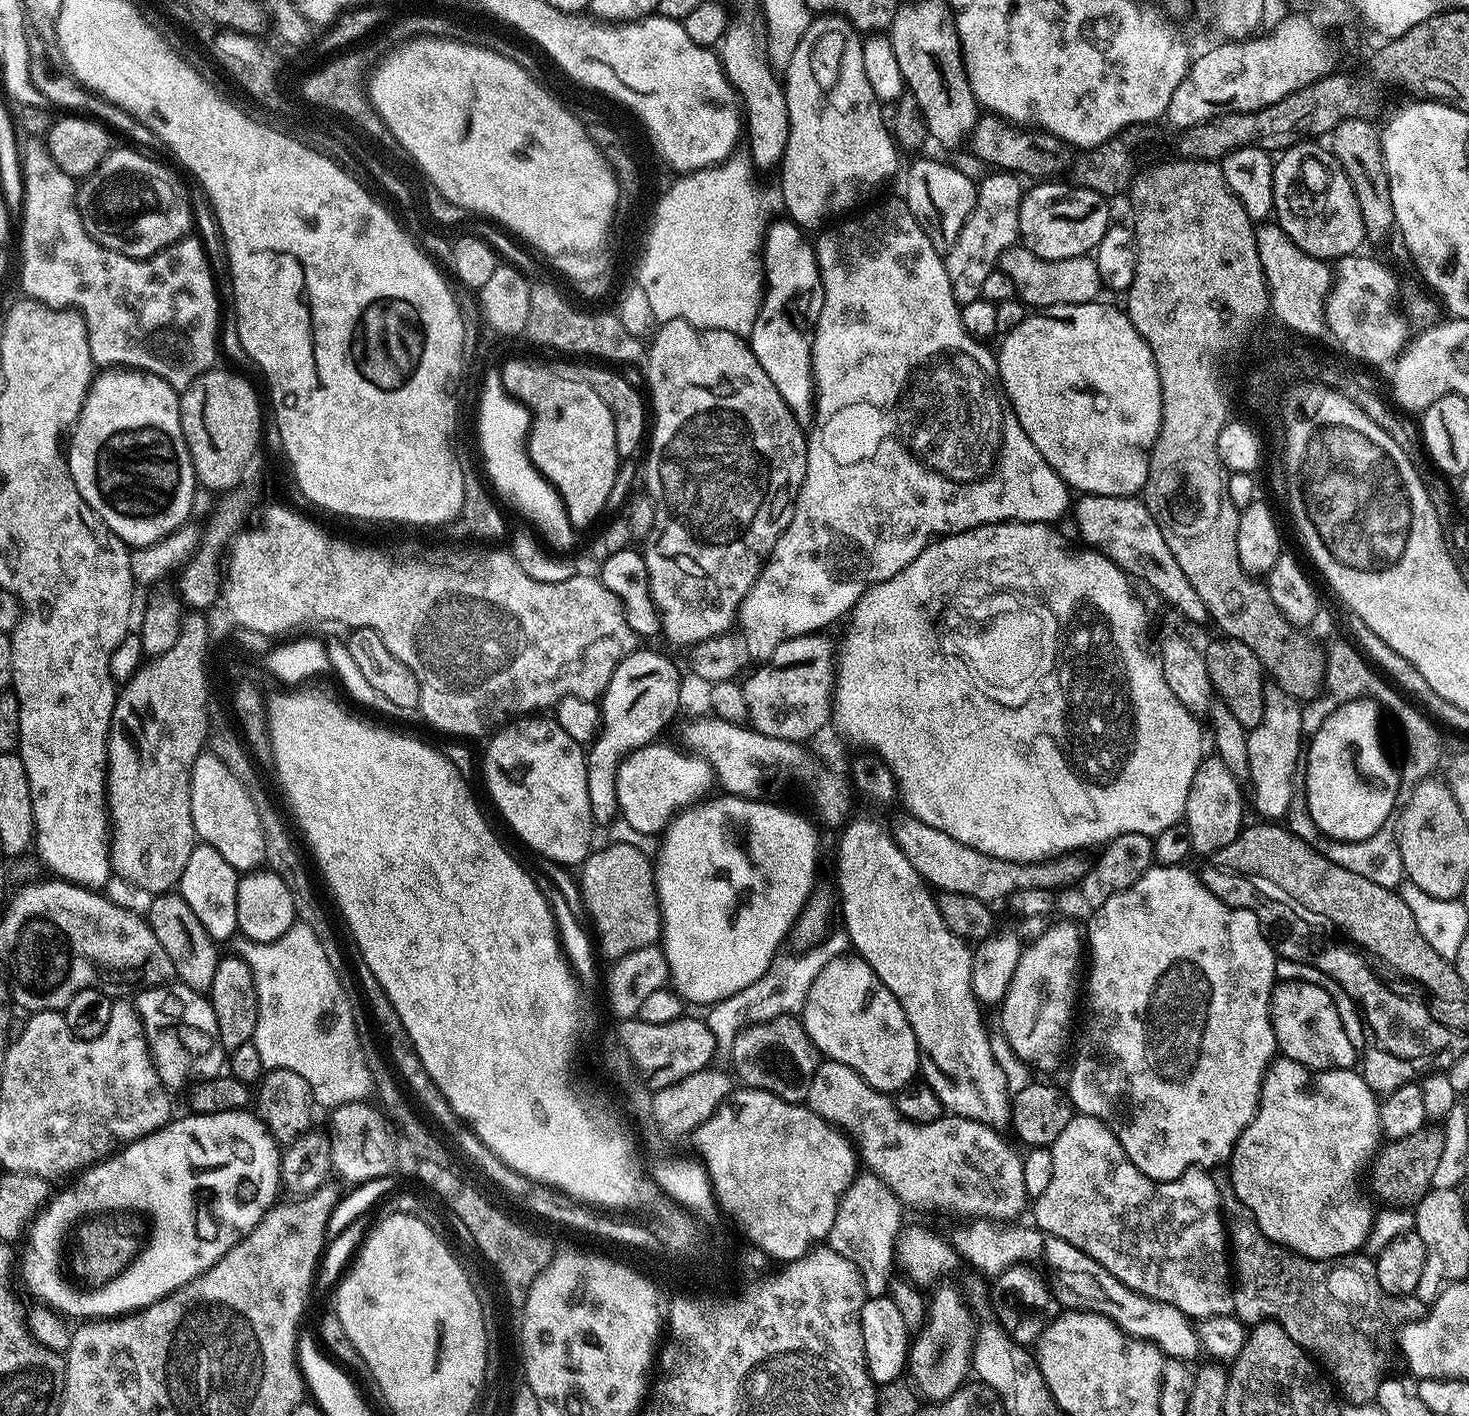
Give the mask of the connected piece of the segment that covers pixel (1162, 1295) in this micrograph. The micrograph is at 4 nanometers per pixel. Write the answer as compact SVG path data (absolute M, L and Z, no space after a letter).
M1073 1115L1072 1120L1066 1122L1062 1134L1058 1134L1058 1138L1050 1147L1054 1158L1054 1175L1050 1177L1050 1183L1046 1185L1045 1192L1041 1196L1035 1197L1034 1203L1031 1205L1030 1213L1032 1212L1033 1218L1036 1219L1033 1220L1035 1227L1048 1236L1070 1242L1070 1246L1078 1246L1078 1250L1090 1254L1090 1258L1094 1258L1094 1262L1112 1269L1114 1278L1118 1278L1118 1282L1155 1300L1170 1302L1170 1306L1182 1310L1184 1315L1189 1318L1233 1315L1236 1297L1234 1295L1234 1272L1230 1267L1230 1240L1226 1235L1220 1206L1220 1188L1214 1182L1211 1171L1202 1168L1187 1168L1177 1180L1152 1180L1146 1174L1142 1174L1142 1170L1138 1170L1138 1166L1134 1166L1134 1162L1130 1162L1126 1150L1122 1150L1116 1135L1093 1116Z

